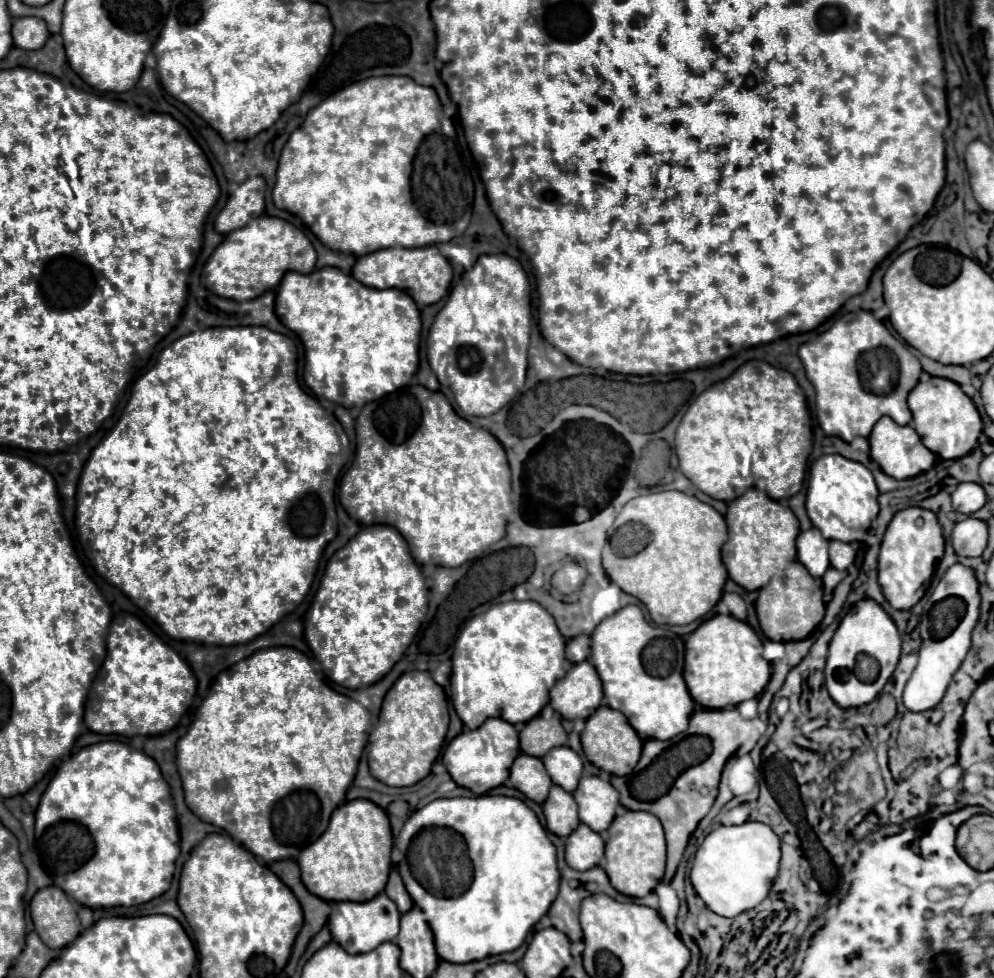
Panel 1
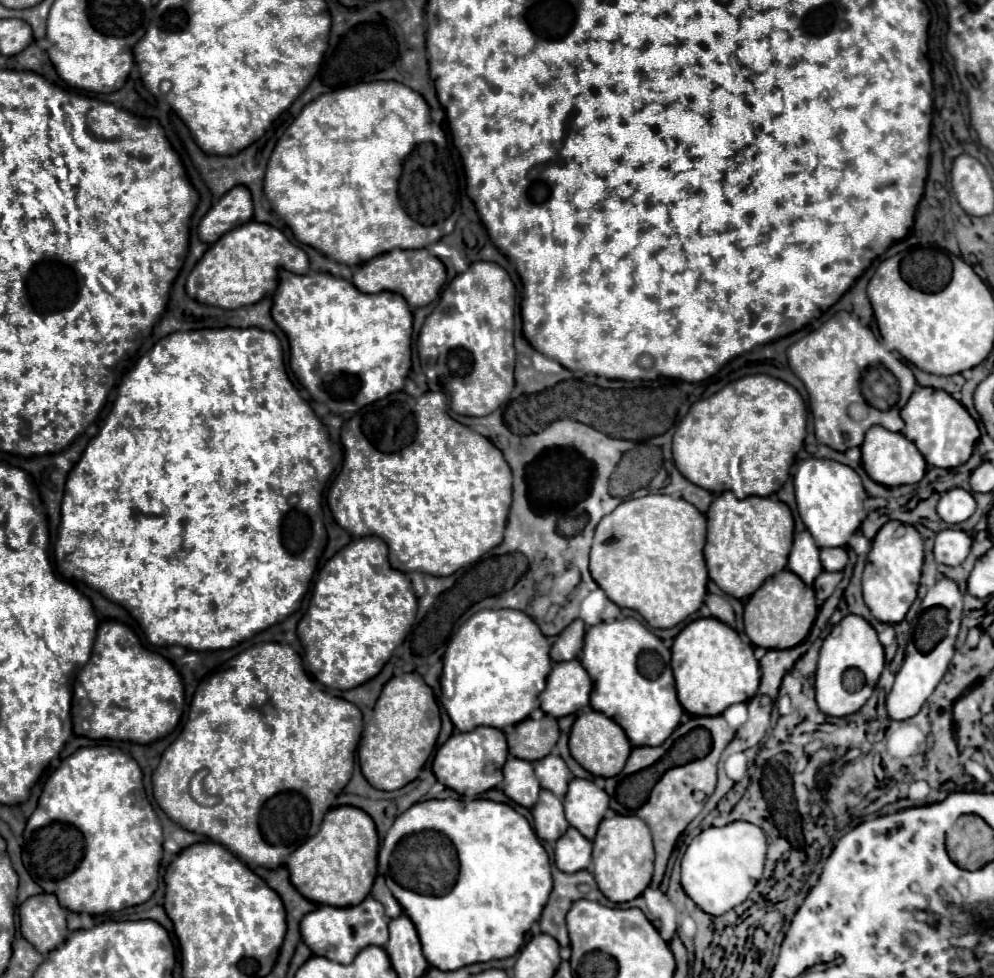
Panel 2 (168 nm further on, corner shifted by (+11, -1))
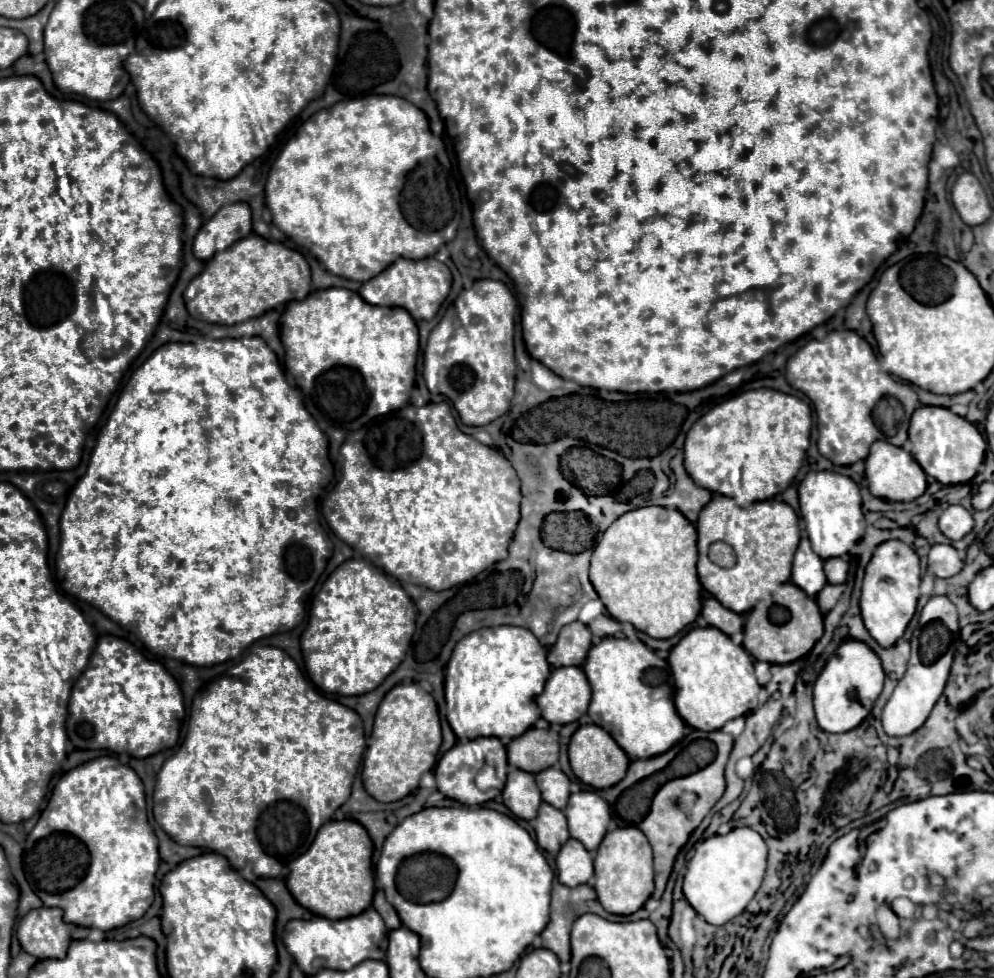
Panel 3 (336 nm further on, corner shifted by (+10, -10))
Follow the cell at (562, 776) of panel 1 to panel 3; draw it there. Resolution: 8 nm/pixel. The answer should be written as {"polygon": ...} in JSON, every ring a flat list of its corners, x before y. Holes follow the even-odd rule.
{"polygon":[[558,767,544,769,542,773,536,773,534,777,540,787,542,799,554,805,556,809,564,809,570,797,570,779]]}

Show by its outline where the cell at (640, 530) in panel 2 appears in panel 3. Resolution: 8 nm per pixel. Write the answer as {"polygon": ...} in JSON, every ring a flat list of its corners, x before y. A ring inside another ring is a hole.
{"polygon":[[642,507,618,517,604,533,592,553,592,585,616,621,628,621,638,631,654,639,668,639,694,623,700,609,700,581,696,571,698,561,698,533,696,527,678,511,668,507]]}

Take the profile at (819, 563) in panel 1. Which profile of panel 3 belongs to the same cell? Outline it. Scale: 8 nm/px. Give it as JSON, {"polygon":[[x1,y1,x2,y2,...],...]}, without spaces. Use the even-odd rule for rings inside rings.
{"polygon":[[808,537,800,539,798,551,794,555,792,563,792,583,798,585,802,591,806,591,808,597,816,597,818,591,826,585,826,575,824,575,824,561,812,551]]}

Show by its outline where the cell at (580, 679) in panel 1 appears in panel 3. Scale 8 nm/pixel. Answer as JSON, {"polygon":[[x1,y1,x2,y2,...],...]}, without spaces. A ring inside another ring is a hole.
{"polygon":[[580,667,554,669,546,681,538,707,548,723,566,725,578,721,590,705,590,685]]}

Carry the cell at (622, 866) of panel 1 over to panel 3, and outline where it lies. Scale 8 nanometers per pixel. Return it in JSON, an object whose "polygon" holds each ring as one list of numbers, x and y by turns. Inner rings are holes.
{"polygon":[[620,827,606,833,594,859,594,889,600,905,608,913,630,915,638,911,654,891,652,849,646,835,638,827]]}

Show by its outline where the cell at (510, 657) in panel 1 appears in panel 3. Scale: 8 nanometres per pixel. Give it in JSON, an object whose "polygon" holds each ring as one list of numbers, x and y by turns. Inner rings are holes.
{"polygon":[[514,625,500,627,482,627,458,641,452,657,446,665,446,717,460,741,476,739,476,737,498,737,498,739,514,739,530,729,536,719,540,719,540,709,536,705,536,697,542,693,546,679,550,677,550,665,546,661,546,649,534,637,532,631]]}

